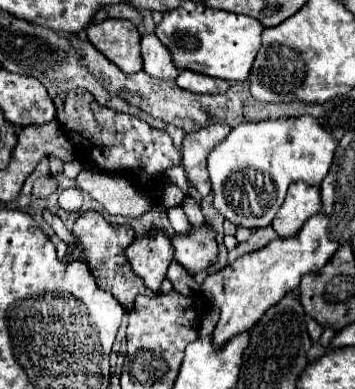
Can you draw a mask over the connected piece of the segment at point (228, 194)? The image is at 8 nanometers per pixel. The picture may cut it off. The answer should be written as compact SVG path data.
M313 116L243 122L235 126L231 134L209 152L207 172L213 186L213 206L235 226L265 228L273 222L275 214L279 212L287 186L291 182L301 180L311 186L321 186L333 162L333 154L335 154L335 140L325 132L325 128Z

